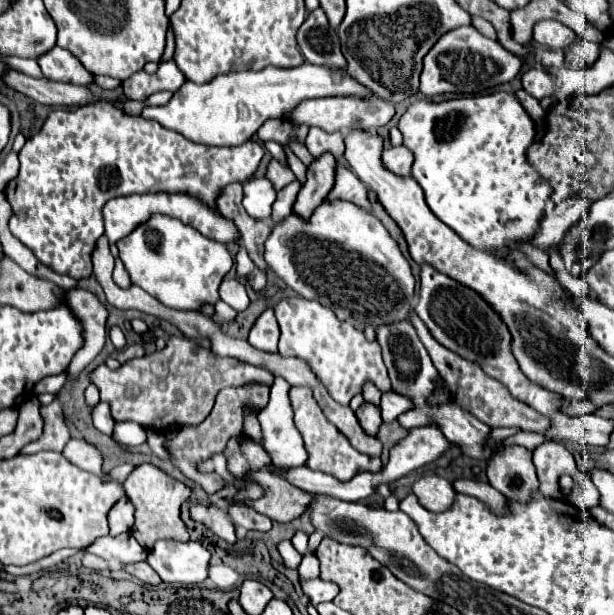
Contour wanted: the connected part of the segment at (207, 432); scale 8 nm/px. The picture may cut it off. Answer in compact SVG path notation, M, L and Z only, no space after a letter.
M247 383L247 385L241 385L241 387L221 389L211 415L205 421L201 421L199 425L189 425L175 439L169 439L171 453L173 453L173 459L171 459L173 465L177 469L181 469L189 479L199 483L209 495L221 491L225 487L223 477L219 477L217 473L199 473L199 471L195 471L195 461L203 461L205 457L213 457L215 453L225 449L225 445L231 437L243 433L243 405L251 403L251 405L263 409L269 401L269 389L271 387L265 385L265 383Z

